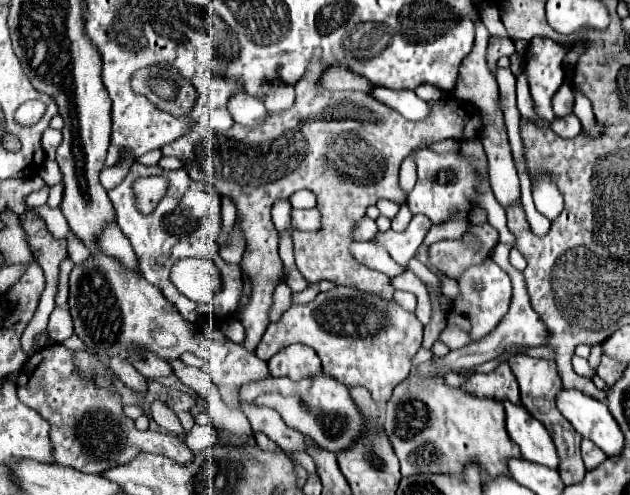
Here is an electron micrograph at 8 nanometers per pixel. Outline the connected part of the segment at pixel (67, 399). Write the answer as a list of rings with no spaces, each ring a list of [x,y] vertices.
[[[50,344],[26,360],[18,378],[18,398],[50,424],[50,440],[60,466],[86,474],[102,474],[114,466],[132,462],[140,452],[164,454],[180,464],[188,464],[194,458],[192,450],[178,436],[138,430],[134,420],[122,412],[120,394],[112,388],[96,386],[90,378],[82,378],[74,366],[74,352],[62,344]]]

